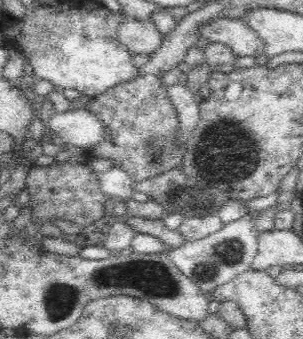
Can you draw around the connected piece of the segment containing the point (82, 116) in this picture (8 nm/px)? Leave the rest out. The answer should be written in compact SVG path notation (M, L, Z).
M86 109L64 113L53 111L47 125L48 130L55 133L65 144L84 151L111 141L111 132L105 128L105 124Z

